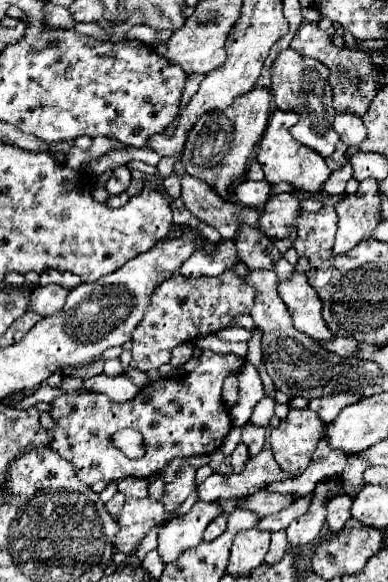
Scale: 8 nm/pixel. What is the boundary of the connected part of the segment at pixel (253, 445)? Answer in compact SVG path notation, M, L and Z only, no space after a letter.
M247 426L241 436L241 442L247 444L251 456L257 456L263 450L263 440L265 440L265 428L255 428L255 426Z

